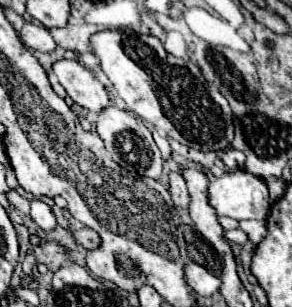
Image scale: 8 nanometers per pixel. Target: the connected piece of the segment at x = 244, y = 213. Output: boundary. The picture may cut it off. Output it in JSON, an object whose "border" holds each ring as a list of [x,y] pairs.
{"border":[[[245,170],[227,172],[209,182],[209,202],[219,216],[235,220],[267,218],[273,200],[269,198],[265,182]]]}

